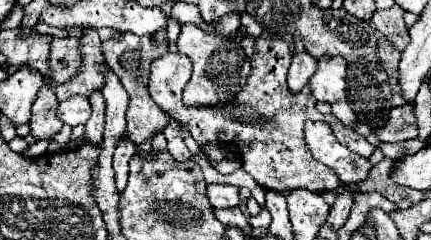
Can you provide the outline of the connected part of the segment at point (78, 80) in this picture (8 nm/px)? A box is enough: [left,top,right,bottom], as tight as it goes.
[56,31,106,101]

